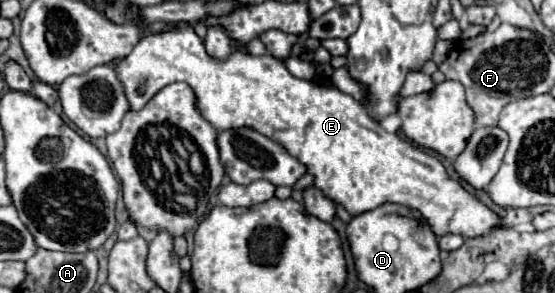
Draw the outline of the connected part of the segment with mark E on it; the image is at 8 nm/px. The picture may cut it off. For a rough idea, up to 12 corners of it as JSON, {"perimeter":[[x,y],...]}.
{"perimeter":[[193,25],[113,69],[129,109],[175,81],[217,131],[253,127],[351,215],[417,209],[437,237],[499,217],[351,95]]}

